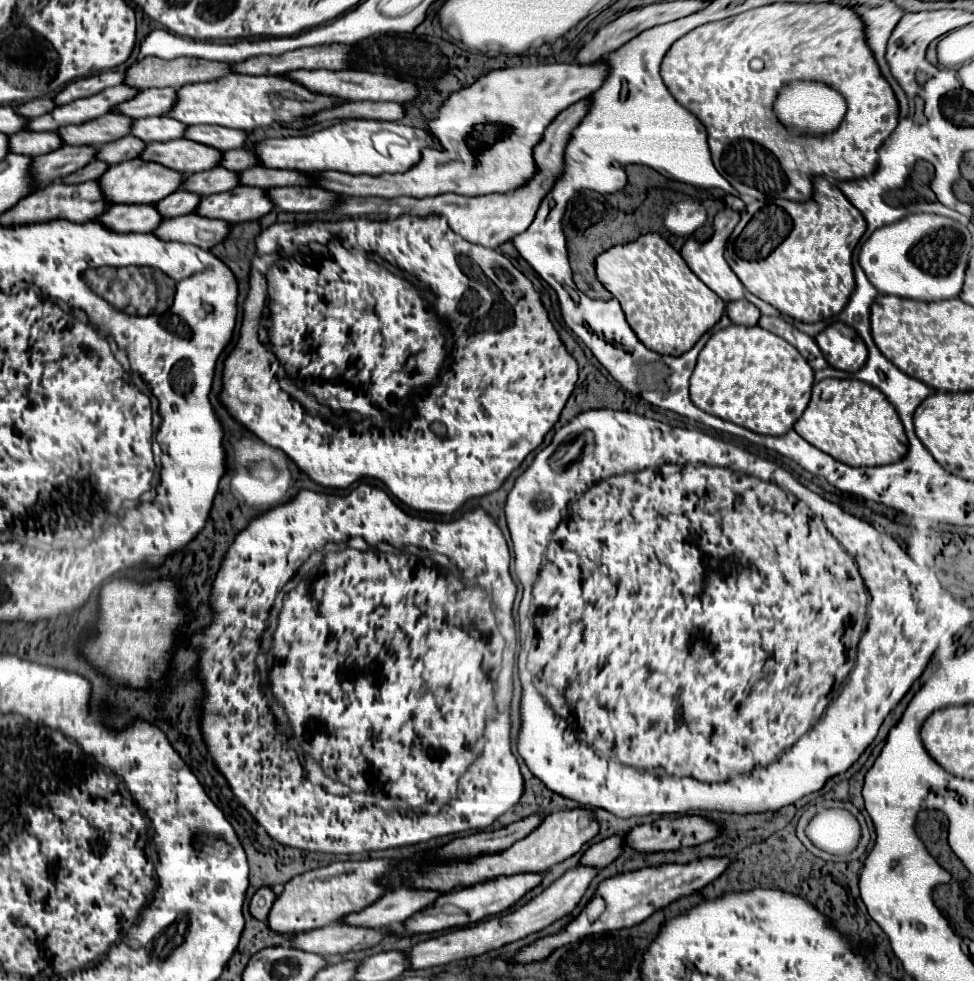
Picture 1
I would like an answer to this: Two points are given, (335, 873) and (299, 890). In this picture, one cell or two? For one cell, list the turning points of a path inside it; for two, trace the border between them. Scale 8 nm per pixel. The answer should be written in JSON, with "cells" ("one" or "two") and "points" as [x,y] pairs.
{"cells":"one","points":[[302,886]]}

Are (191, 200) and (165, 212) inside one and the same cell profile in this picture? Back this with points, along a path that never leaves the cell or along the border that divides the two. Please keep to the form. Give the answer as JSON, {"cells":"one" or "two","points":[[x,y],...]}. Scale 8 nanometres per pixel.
{"cells":"one","points":[[172,211]]}

